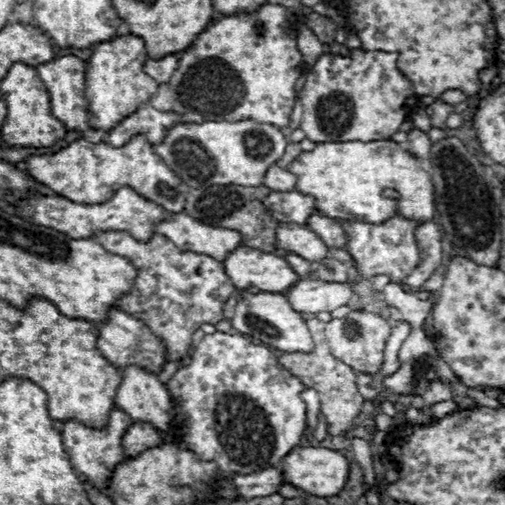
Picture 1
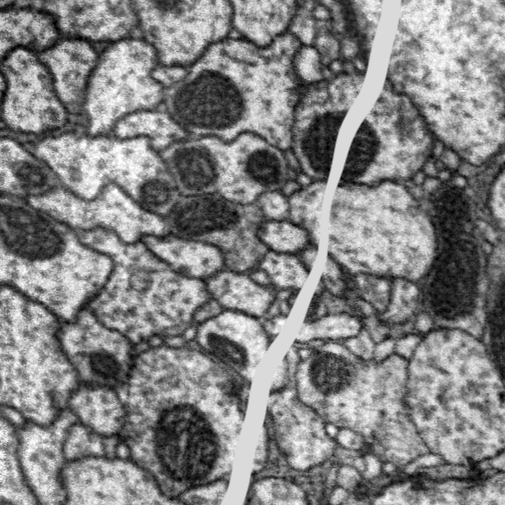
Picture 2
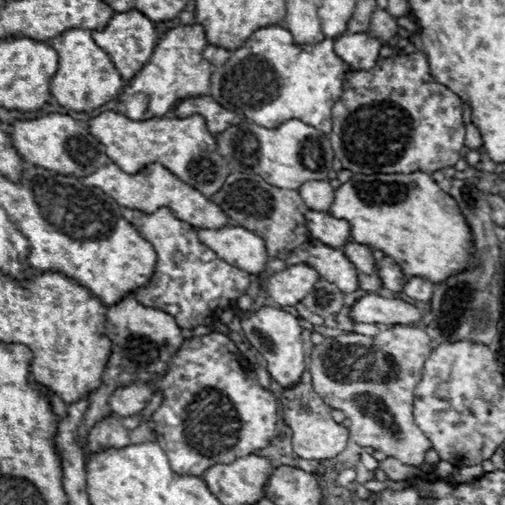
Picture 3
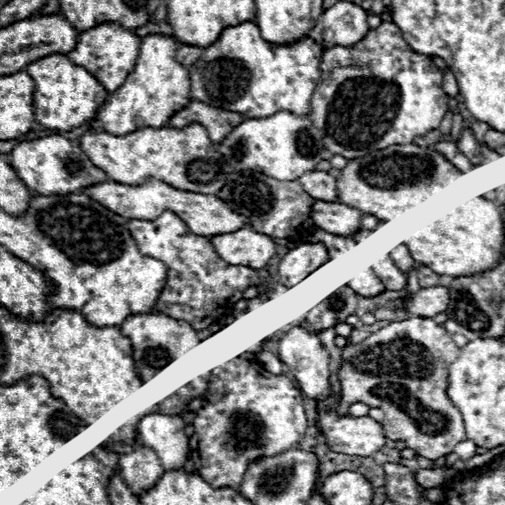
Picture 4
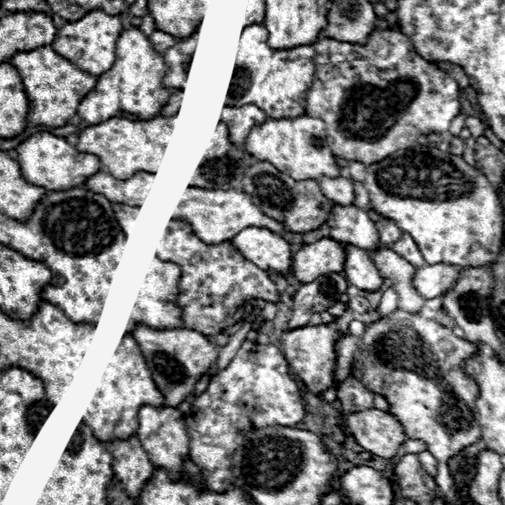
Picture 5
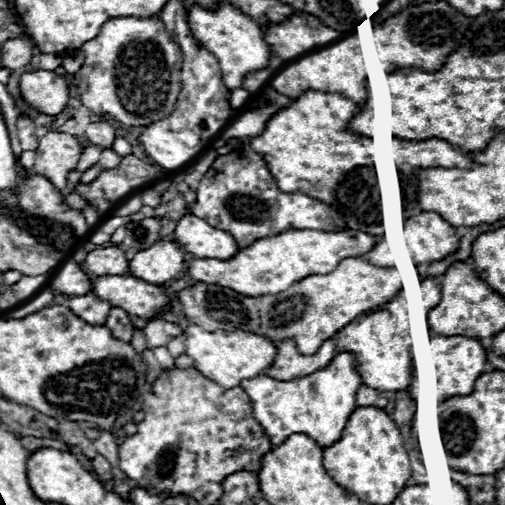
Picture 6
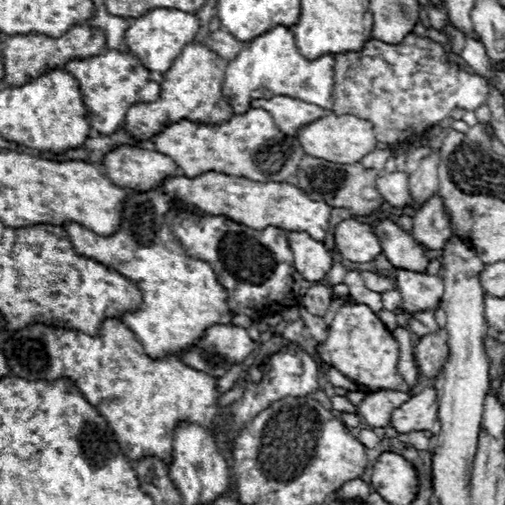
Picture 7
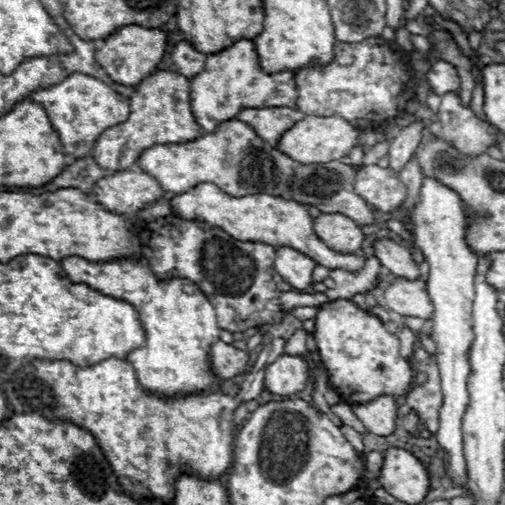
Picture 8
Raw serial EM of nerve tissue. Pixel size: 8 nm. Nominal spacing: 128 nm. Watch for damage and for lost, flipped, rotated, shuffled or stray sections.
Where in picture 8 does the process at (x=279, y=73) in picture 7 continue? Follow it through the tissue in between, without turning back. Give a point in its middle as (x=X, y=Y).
(x=233, y=80)

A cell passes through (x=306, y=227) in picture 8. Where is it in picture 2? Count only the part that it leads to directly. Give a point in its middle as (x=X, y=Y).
(x=113, y=208)

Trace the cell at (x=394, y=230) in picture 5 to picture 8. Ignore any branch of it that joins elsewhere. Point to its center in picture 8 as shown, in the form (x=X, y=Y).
(x=404, y=146)

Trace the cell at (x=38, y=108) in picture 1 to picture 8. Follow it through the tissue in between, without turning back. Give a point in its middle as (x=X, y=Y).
(x=81, y=108)

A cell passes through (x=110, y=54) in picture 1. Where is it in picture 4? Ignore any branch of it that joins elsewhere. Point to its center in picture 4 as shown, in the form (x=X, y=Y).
(x=159, y=84)

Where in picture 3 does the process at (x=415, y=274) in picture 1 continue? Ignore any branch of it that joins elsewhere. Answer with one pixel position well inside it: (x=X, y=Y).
(x=419, y=289)

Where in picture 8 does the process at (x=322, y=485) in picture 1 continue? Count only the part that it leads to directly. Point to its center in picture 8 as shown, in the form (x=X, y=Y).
(x=405, y=476)

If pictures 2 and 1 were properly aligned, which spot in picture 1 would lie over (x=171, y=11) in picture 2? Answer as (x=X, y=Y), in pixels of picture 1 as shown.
(x=156, y=7)

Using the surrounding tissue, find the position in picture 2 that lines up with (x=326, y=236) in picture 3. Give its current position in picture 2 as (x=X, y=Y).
(x=296, y=248)

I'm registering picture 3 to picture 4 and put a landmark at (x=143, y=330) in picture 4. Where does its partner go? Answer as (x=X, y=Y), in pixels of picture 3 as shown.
(x=137, y=323)

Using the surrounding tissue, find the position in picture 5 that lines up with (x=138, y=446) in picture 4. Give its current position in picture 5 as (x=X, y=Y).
(x=128, y=428)

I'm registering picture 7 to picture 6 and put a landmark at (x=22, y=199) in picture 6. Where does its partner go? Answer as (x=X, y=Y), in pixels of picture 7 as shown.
(x=448, y=393)

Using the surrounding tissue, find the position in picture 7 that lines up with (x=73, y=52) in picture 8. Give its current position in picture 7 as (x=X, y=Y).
(x=113, y=31)

